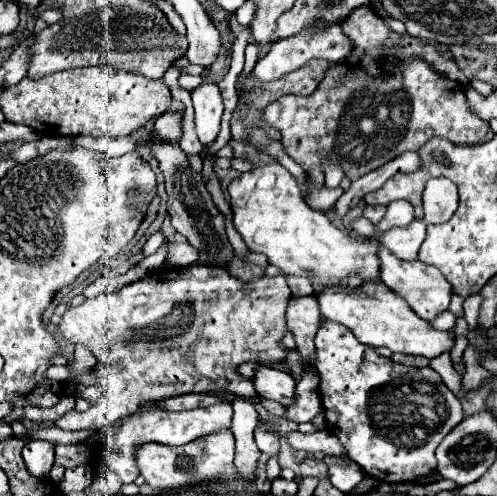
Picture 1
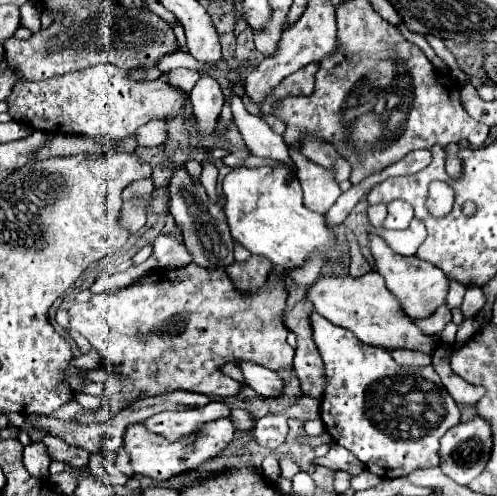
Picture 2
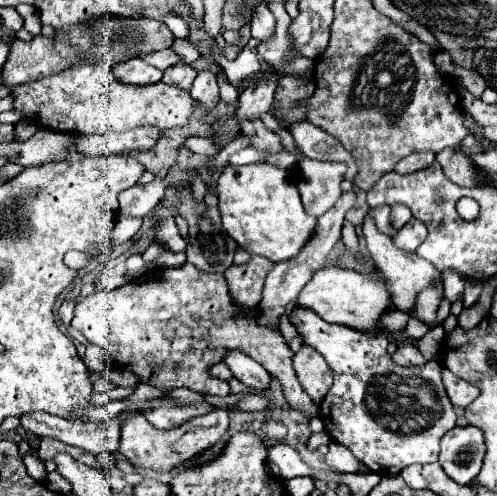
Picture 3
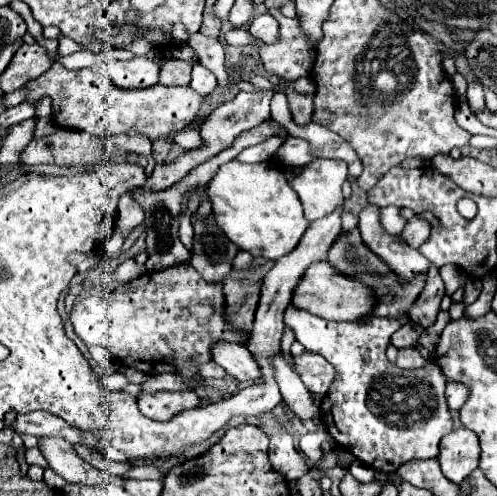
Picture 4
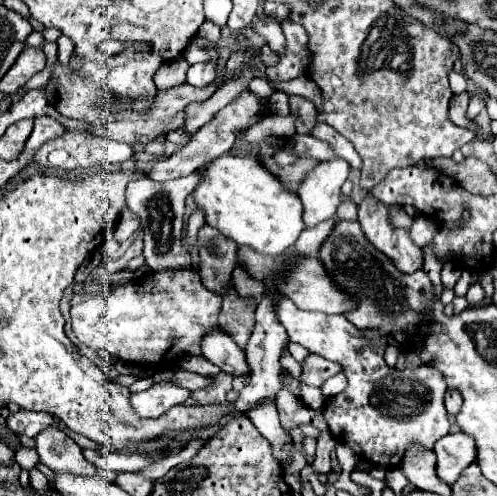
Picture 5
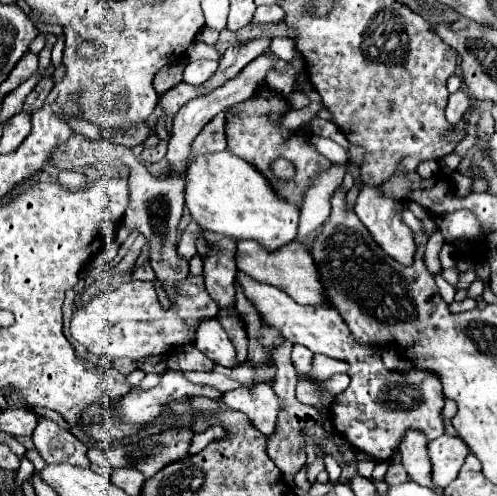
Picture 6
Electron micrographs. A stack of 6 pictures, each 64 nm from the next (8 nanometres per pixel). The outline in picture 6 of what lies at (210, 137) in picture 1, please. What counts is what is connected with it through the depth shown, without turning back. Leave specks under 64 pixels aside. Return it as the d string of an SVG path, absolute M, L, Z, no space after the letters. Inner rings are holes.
M196 60L190 62L184 70L184 82L188 84L204 84L218 68L218 62L212 60Z

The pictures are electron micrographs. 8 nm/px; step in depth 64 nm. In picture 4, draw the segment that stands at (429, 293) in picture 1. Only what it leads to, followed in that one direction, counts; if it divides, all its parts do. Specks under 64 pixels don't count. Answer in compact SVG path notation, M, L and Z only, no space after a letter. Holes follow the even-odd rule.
M368 204L360 212L358 228L360 228L364 244L376 256L380 256L388 264L388 268L396 276L400 276L400 280L404 280L404 284L408 280L414 280L416 276L426 276L428 274L430 262L418 250L406 246L400 240L400 236L386 234L384 228L380 226L380 210L374 208L372 204Z

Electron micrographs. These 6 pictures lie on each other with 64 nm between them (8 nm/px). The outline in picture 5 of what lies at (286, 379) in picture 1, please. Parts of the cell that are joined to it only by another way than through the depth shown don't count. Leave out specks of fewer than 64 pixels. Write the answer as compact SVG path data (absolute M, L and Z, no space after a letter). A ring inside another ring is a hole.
M222 330L210 332L202 340L202 354L212 364L222 368L222 372L228 372L232 376L250 376L244 350L236 346L236 342Z

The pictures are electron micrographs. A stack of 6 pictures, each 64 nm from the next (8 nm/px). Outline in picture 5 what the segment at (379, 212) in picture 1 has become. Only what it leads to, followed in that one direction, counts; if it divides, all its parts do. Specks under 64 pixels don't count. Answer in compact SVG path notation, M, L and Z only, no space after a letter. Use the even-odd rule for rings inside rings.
M390 206L390 224L400 226L400 228L408 228L412 224L412 218L404 212L404 208Z

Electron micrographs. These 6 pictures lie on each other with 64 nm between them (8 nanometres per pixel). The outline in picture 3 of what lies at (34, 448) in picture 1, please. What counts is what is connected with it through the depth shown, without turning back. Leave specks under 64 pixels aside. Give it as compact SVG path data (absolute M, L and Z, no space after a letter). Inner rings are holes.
M28 450L26 456L24 456L24 464L26 464L26 470L32 478L36 480L44 480L46 478L46 468L44 468L44 462L40 460L38 456L38 450Z

